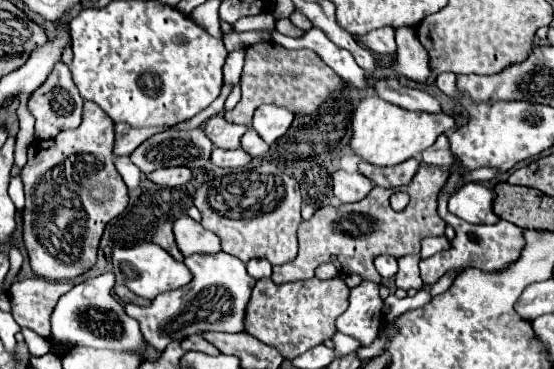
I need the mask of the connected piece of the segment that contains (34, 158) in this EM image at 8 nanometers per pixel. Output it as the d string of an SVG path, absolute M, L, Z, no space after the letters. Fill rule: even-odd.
M85 102L83 122L75 130L63 130L51 140L33 140L27 150L27 164L21 170L21 180L25 188L25 208L23 208L23 242L29 252L31 268L37 276L49 280L73 280L85 274L97 262L97 248L101 234L111 218L121 214L129 204L129 194L123 178L113 166L113 120L95 104ZM101 182L107 182L113 190L107 204L97 204L89 198L89 190Z

